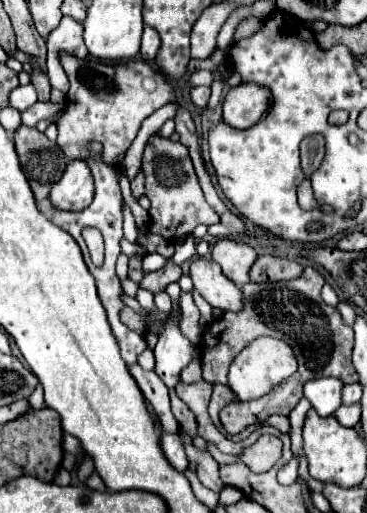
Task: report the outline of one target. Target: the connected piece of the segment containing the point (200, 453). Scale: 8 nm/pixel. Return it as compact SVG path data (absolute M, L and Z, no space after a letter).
M177 429L177 433L179 433L179 437L183 439L183 447L185 447L185 453L187 453L189 463L195 463L195 465L197 465L197 471L195 471L195 473L197 473L199 481L201 481L205 487L209 487L209 489L213 489L215 493L219 493L225 485L219 483L219 465L217 465L217 461L211 457L209 451L197 449L197 447L193 445L193 441L191 441L191 435L189 435L185 429Z

